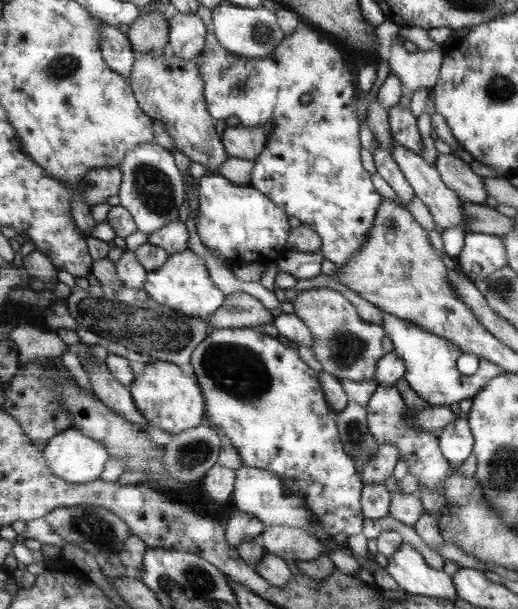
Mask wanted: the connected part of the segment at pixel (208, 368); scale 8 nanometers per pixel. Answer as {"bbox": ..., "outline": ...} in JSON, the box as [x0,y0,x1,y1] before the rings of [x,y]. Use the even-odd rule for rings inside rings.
{"bbox":[188,327,364,537],"outline":[[[241,327],[235,329],[213,329],[210,330],[208,336],[195,348],[192,353],[188,368],[197,375],[197,379],[201,380],[201,387],[204,388],[205,399],[208,399],[208,410],[206,411],[206,421],[212,421],[225,435],[232,441],[233,449],[239,453],[245,466],[251,466],[261,469],[268,469],[276,473],[283,483],[296,494],[304,496],[306,506],[318,517],[320,526],[333,537],[337,533],[347,533],[347,535],[355,535],[361,532],[363,527],[363,497],[364,483],[359,481],[353,459],[347,453],[343,441],[340,439],[340,432],[337,426],[338,415],[331,413],[327,401],[325,401],[325,393],[321,389],[321,383],[317,379],[317,374],[313,368],[301,361],[300,352],[296,349],[285,346],[277,338],[260,332],[257,328]]]}

